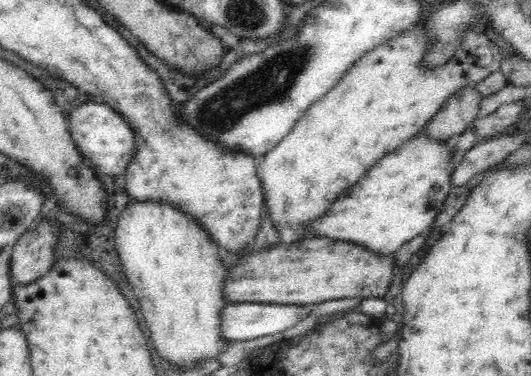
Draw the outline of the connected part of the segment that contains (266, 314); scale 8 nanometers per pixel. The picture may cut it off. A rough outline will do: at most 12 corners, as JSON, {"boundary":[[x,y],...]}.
{"boundary":[[224,305],[221,335],[245,341],[282,334],[311,314],[308,305]]}

